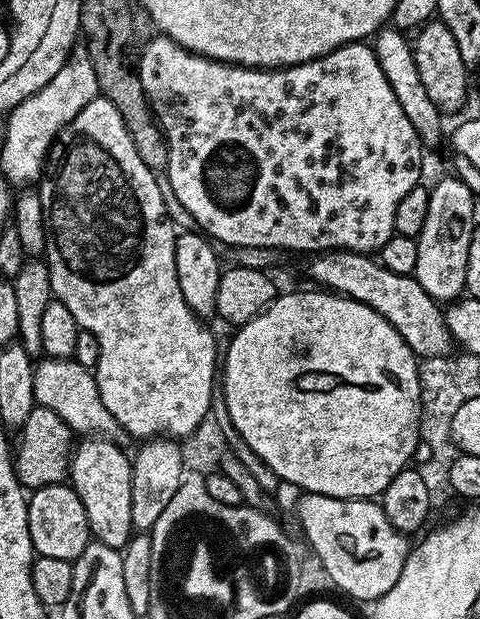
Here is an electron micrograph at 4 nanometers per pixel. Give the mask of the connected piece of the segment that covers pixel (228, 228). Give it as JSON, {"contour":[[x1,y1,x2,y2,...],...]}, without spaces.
{"contour":[[157,34,155,38,145,47,143,44,138,55,142,89,168,143,166,176,168,175,167,186,170,188,171,198,173,195,192,214,193,221,197,223,193,224,201,232,207,233,213,240,226,242,230,246,270,246,281,248,288,253,289,251,376,253,382,245,386,245,386,241,396,230,394,213,398,209,398,201,402,201,402,197,406,197,406,193,410,193,410,189,414,189,421,182,420,166,424,163,425,152,422,150,414,125,410,125,406,113,402,113,402,105,398,105,398,97,394,97,394,89,390,89,390,81,386,81,386,73,382,73,382,65,378,65,375,50,367,42,347,43,314,61,306,61,293,67,261,69,238,67,234,63,219,63,217,59,208,59,204,55,188,51,166,35]]}

